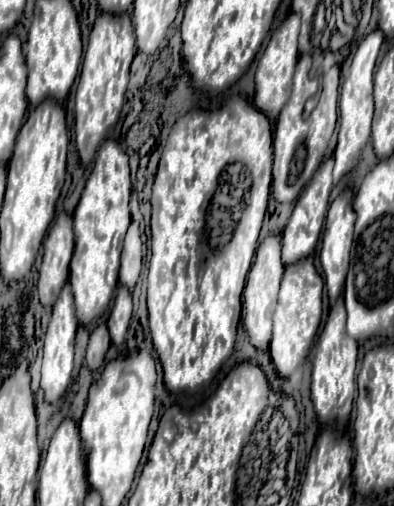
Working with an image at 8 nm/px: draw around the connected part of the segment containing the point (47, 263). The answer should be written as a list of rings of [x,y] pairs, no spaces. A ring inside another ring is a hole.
[[[58,214],[48,238],[44,240],[44,256],[40,266],[40,280],[38,280],[38,296],[40,304],[52,310],[54,302],[60,296],[62,286],[68,282],[70,274],[70,258],[74,252],[74,232],[72,232],[72,218],[68,214]]]

